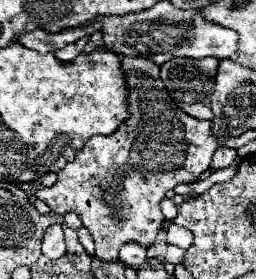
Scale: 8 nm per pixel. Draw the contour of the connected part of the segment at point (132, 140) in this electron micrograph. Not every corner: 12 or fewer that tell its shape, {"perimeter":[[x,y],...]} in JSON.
{"perimeter":[[119,55],[129,117],[85,141],[53,187],[115,261],[149,247],[161,199],[235,137],[183,113],[159,65]]}

